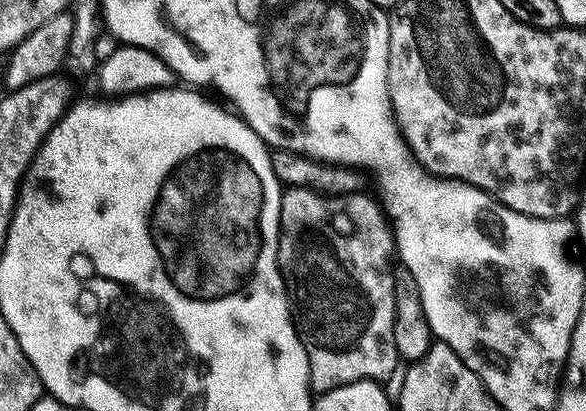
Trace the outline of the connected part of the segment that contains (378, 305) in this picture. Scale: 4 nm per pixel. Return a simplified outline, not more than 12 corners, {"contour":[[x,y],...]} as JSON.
{"contour":[[364,191],[281,193],[314,393],[395,370],[395,241]]}

